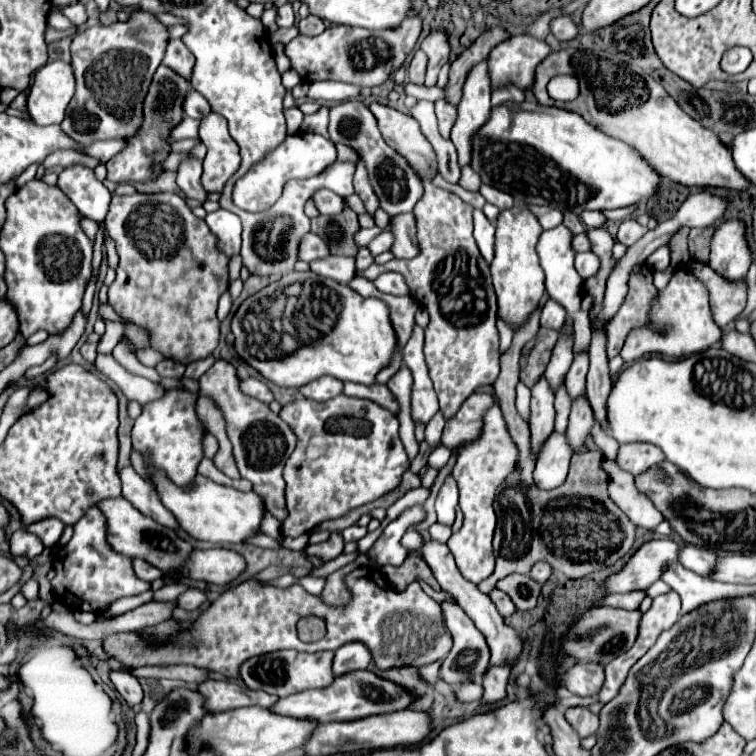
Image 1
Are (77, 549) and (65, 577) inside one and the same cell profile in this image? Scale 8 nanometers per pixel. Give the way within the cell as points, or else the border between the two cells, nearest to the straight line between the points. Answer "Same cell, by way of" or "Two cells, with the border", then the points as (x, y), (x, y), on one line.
Same cell, by way of (67, 564)

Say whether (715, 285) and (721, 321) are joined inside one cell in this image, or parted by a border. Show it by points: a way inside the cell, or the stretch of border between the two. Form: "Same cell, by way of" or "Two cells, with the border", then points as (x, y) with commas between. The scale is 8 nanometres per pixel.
Same cell, by way of (717, 303)

